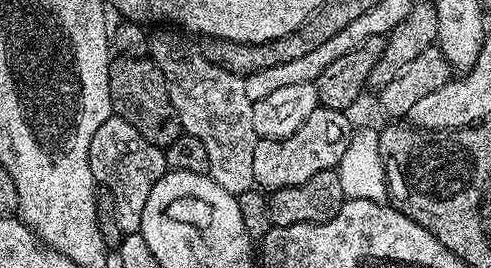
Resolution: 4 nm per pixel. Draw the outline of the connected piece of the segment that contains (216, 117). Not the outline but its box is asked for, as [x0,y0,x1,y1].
[150,30,257,195]

